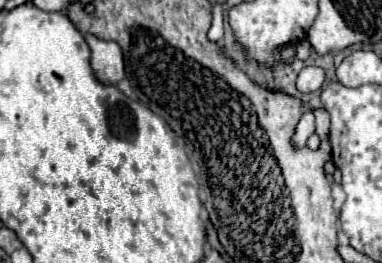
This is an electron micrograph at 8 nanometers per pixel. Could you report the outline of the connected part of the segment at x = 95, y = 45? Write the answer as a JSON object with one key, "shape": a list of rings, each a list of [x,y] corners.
{"shape":[[[85,35],[91,47],[91,67],[101,83],[119,83],[125,77],[123,53],[115,41],[105,41],[95,35]]]}

